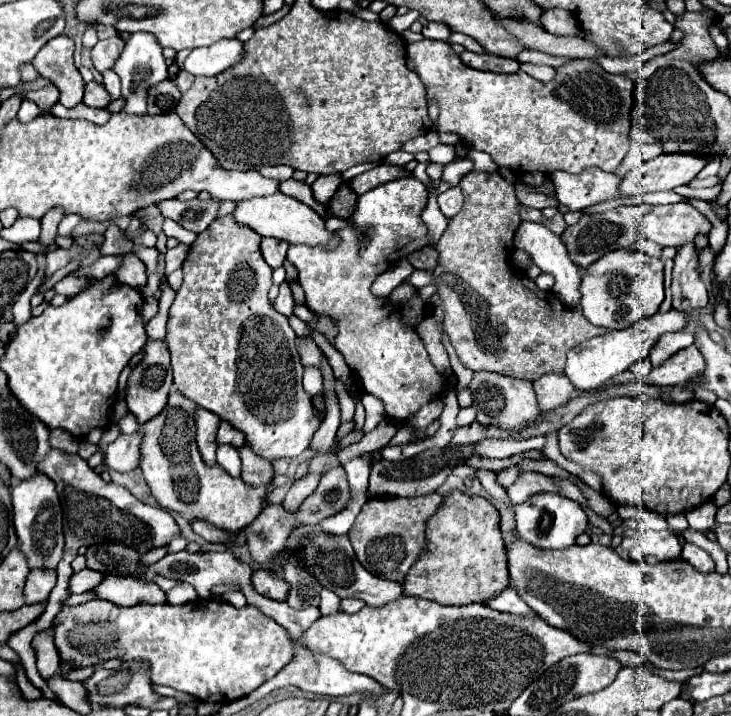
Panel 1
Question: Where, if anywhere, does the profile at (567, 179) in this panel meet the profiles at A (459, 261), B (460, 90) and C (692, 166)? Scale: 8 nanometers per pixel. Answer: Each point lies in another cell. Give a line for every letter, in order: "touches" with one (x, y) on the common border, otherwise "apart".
A: apart
B: touches (581, 171)
C: touches (618, 187)

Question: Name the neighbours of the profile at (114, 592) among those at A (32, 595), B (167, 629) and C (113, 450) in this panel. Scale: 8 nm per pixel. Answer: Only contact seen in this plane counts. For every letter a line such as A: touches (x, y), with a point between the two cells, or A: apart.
A: apart
B: touches (130, 605)
C: apart

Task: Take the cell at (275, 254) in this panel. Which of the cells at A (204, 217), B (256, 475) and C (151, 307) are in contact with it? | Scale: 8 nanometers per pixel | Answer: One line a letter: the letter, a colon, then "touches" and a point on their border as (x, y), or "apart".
A: apart
B: apart
C: apart

